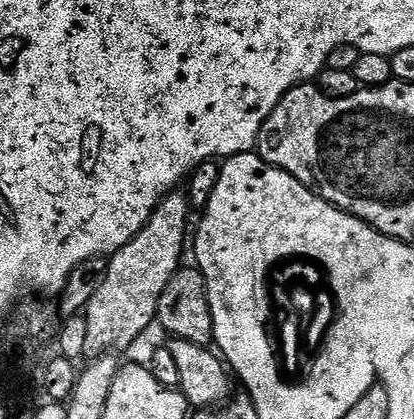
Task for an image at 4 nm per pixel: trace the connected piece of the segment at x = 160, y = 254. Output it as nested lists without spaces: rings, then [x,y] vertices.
[[[172,191],[160,201],[153,211],[149,223],[141,227],[141,231],[125,247],[110,254],[107,262],[107,273],[103,282],[97,287],[97,295],[89,299],[85,316],[87,319],[87,334],[85,335],[85,354],[88,358],[94,359],[110,354],[111,349],[116,345],[119,349],[127,349],[150,325],[156,324],[157,303],[161,299],[161,291],[165,291],[169,279],[181,268],[179,256],[183,253],[183,244],[188,244],[189,229],[187,233],[187,216],[192,216],[193,210],[188,202],[186,192]]]

